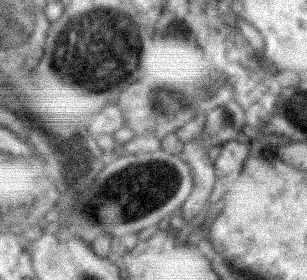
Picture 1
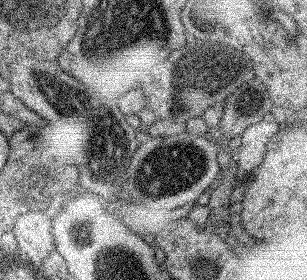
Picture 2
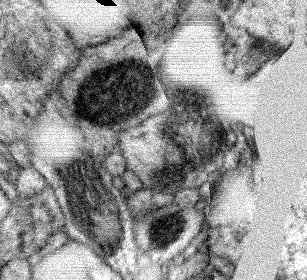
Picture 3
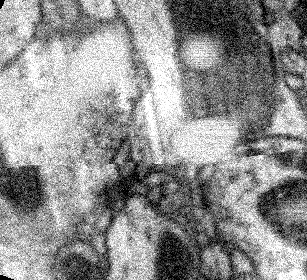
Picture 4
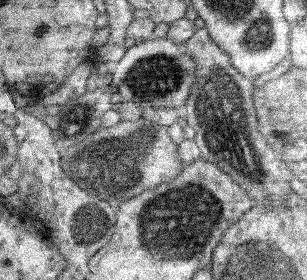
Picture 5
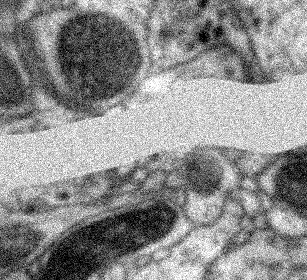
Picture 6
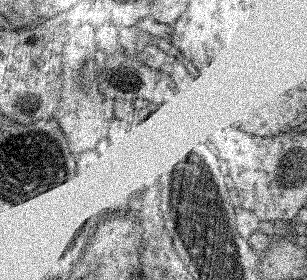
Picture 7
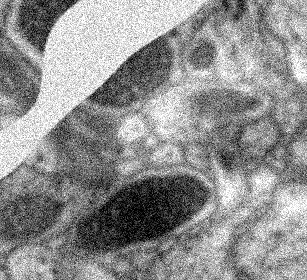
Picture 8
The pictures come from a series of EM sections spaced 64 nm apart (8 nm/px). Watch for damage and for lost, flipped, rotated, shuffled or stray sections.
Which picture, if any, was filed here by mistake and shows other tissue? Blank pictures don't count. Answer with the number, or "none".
4

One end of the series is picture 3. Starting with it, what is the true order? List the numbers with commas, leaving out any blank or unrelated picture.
3, 5, 2, 1, 8, 7, 6

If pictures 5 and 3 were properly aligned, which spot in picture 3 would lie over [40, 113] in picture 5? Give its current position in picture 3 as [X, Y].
[242, 131]

